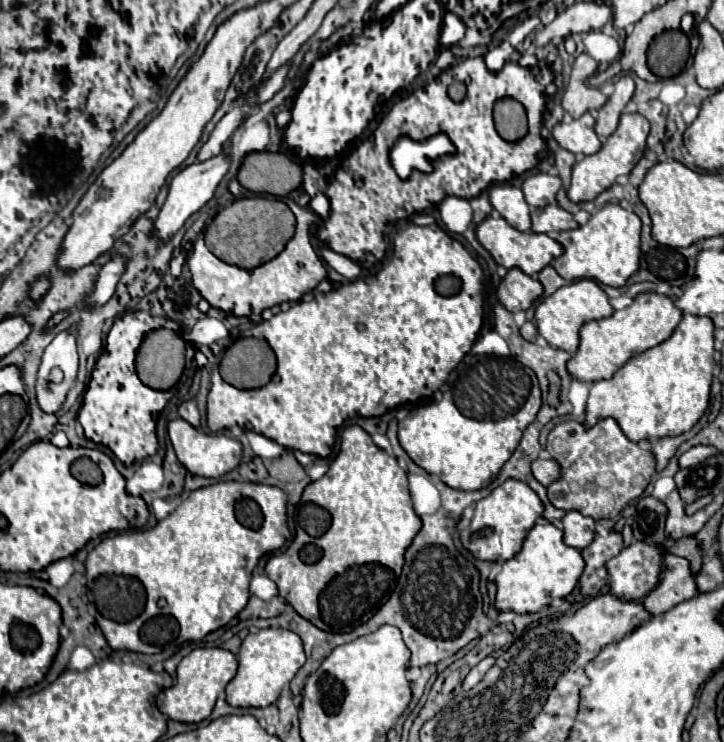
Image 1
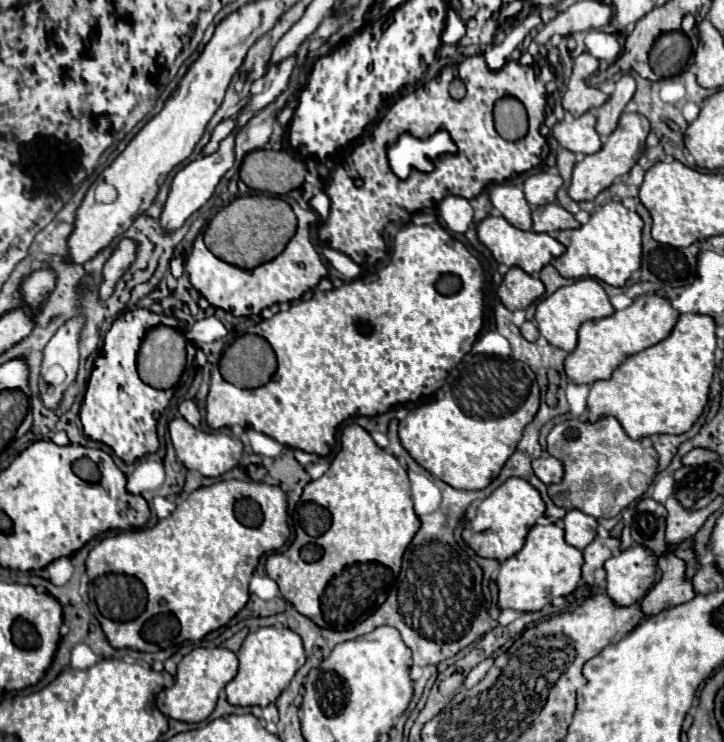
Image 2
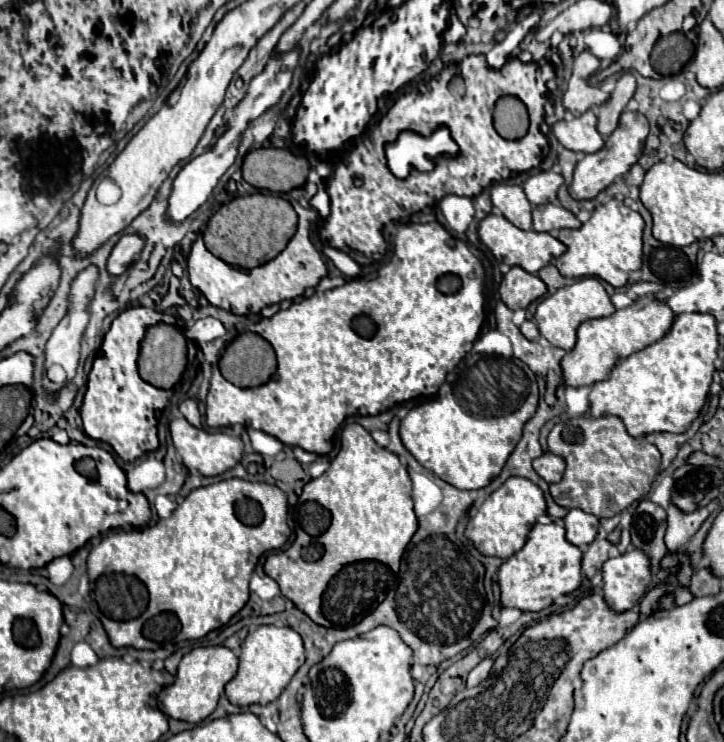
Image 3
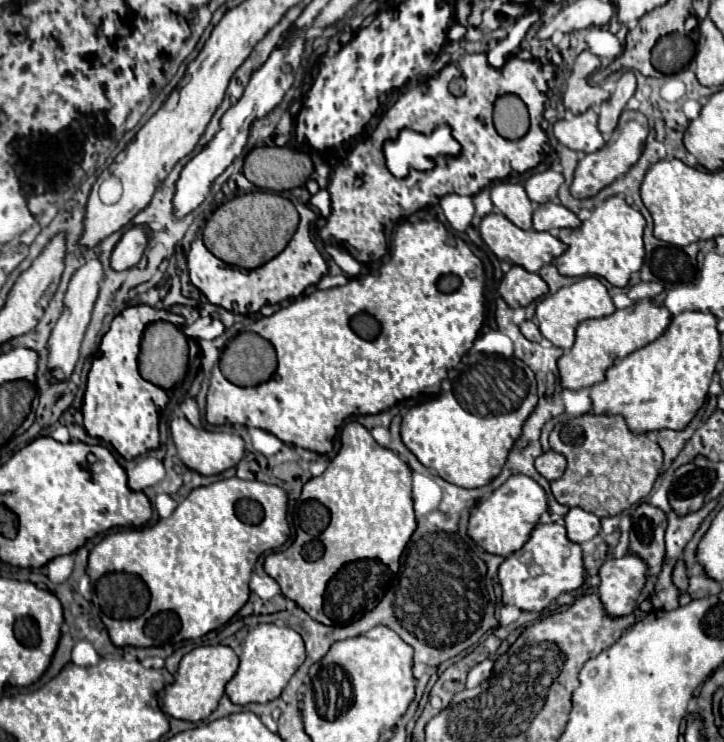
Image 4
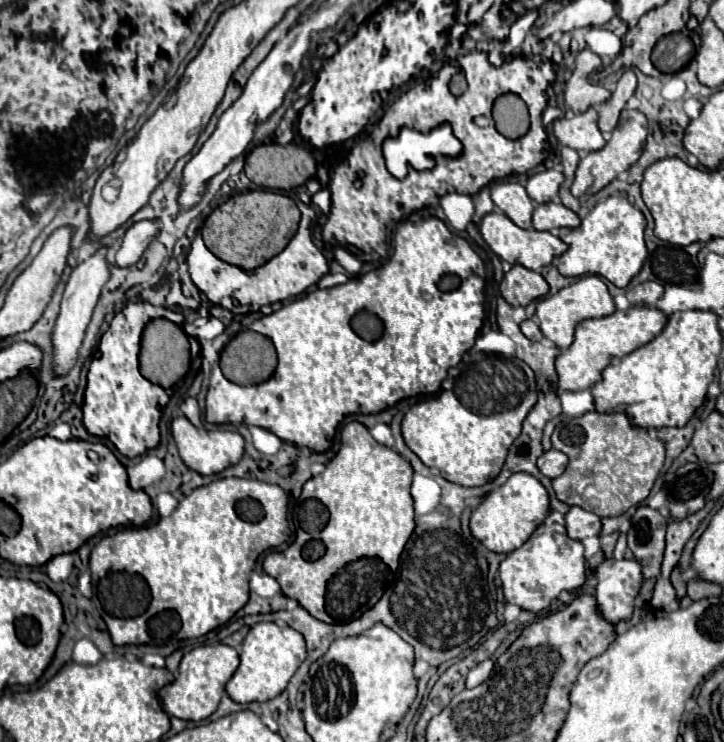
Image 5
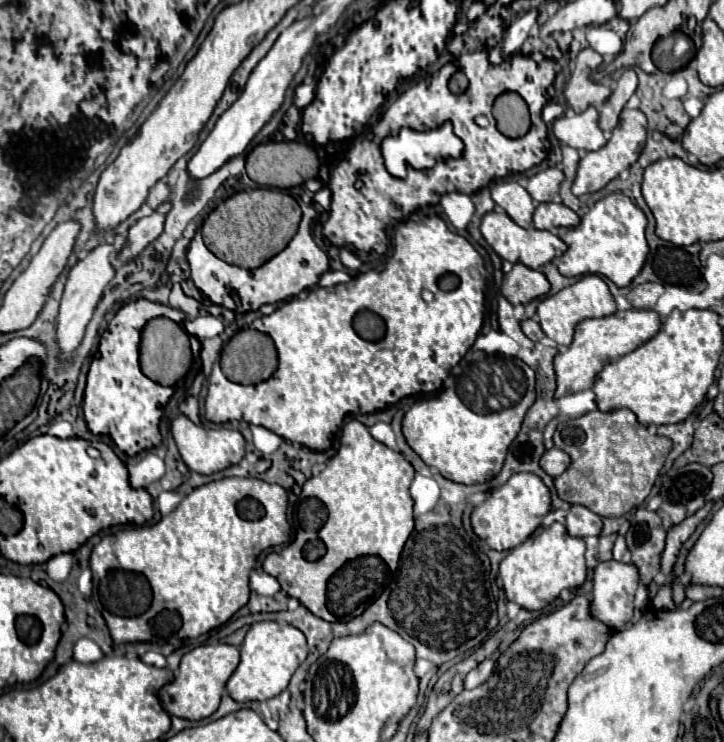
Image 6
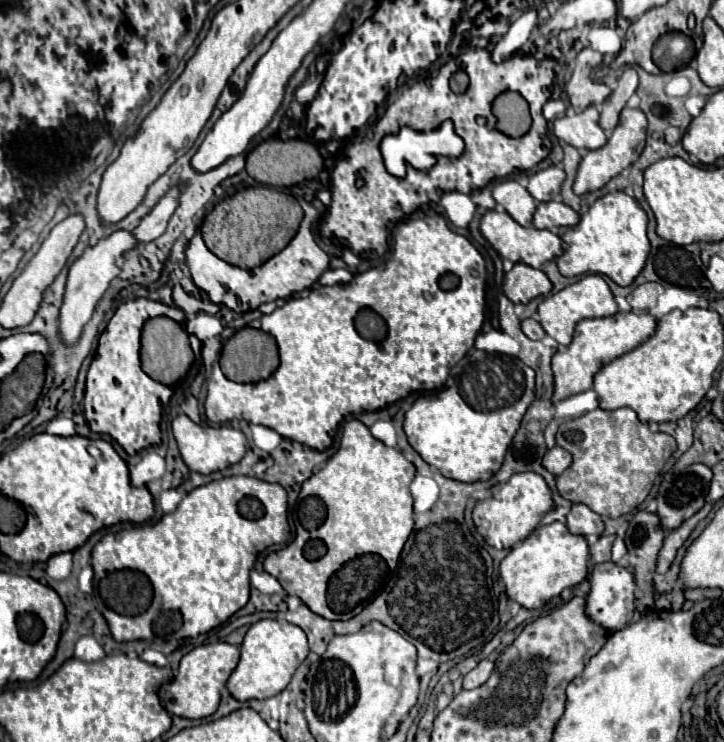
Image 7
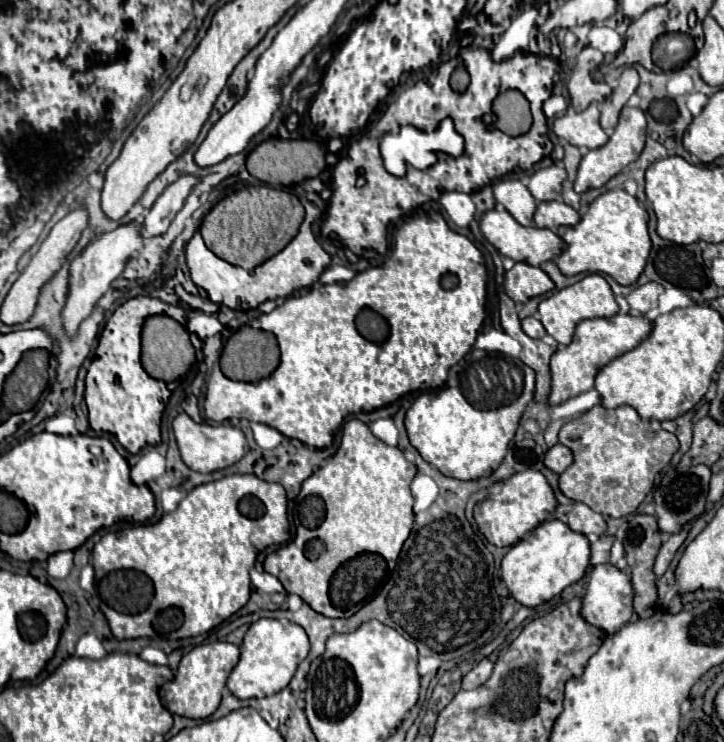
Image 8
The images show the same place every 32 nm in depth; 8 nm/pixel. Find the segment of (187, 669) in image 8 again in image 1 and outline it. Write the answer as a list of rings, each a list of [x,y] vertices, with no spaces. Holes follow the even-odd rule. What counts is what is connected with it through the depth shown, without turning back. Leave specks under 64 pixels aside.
[[[196,648],[196,650],[192,650],[178,664],[176,684],[172,686],[172,690],[166,690],[162,712],[172,720],[188,722],[188,724],[198,724],[198,722],[206,720],[214,710],[218,694],[236,676],[236,670],[238,670],[236,656],[224,648]]]

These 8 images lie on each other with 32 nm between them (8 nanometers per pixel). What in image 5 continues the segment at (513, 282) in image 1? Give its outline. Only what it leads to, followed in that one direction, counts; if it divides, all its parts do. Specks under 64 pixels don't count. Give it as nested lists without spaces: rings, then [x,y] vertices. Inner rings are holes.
[[[514,264],[500,284],[500,292],[504,300],[512,306],[528,306],[532,300],[548,294],[548,282],[542,274],[524,268],[522,264]]]

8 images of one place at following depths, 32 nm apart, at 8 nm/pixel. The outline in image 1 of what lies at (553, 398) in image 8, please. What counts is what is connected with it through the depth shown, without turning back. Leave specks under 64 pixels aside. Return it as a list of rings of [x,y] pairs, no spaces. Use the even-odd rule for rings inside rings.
[[[644,292],[636,296],[628,308],[616,310],[608,318],[586,322],[580,328],[580,346],[576,354],[572,354],[572,358],[566,362],[566,368],[570,376],[578,382],[596,382],[612,378],[612,374],[632,356],[668,340],[680,318],[682,310],[674,306],[672,298],[658,292]]]

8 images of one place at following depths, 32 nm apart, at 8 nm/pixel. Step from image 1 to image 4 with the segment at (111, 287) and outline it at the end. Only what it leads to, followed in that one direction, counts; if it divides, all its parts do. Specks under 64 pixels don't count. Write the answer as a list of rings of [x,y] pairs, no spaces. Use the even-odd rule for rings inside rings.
[[[148,224],[132,226],[130,230],[126,230],[124,236],[122,236],[122,240],[112,250],[110,266],[114,270],[126,270],[130,266],[136,266],[138,260],[140,260],[140,256],[142,256],[142,252],[146,250],[148,234],[150,234],[150,226]]]

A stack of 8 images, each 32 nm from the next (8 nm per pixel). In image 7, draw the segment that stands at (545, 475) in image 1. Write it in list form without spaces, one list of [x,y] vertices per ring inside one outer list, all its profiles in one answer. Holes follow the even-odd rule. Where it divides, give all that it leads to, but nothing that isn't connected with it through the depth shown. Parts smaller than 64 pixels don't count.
[[[554,446],[544,454],[542,464],[548,472],[552,472],[554,476],[560,476],[572,464],[572,454],[560,446]]]

